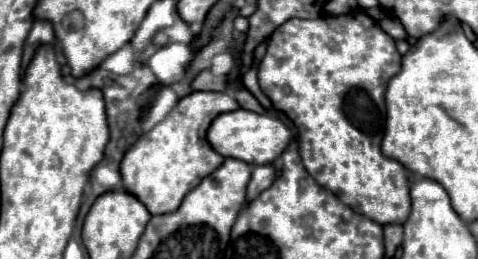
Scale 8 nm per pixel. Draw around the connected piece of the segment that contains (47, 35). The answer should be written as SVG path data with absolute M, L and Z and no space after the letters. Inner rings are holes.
M35 21L25 45L51 45L55 43L55 35L53 35L53 27L47 21Z

